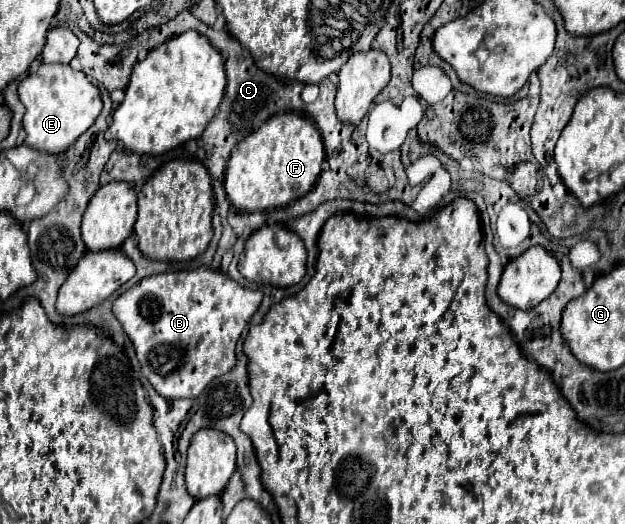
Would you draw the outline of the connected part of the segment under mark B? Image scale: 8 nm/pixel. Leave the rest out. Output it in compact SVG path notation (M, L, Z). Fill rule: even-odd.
M198 267L146 277L112 305L134 343L142 375L164 399L196 399L210 381L234 367L236 343L262 303L262 291L246 289L222 271Z

